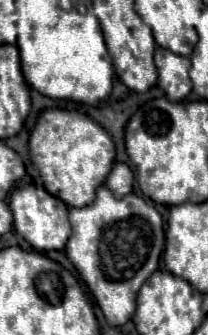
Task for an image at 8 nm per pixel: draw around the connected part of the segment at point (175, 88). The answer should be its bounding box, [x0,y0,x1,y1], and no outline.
[154,47,192,101]

